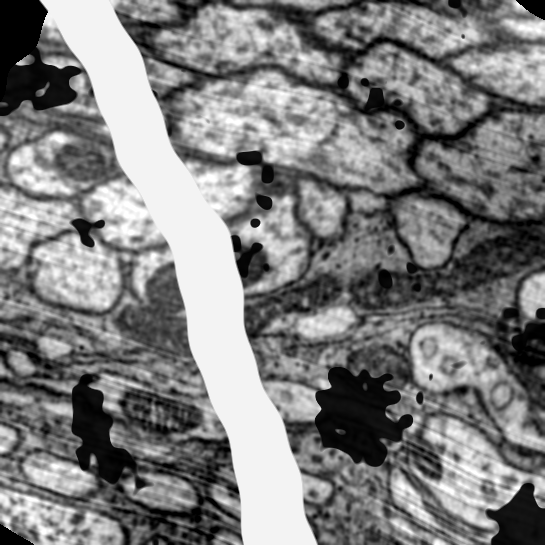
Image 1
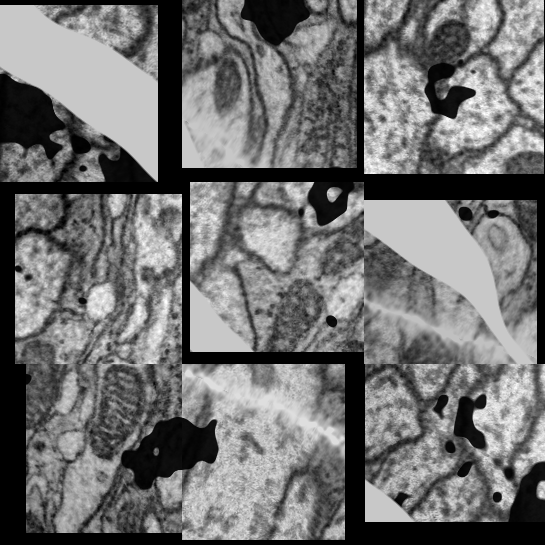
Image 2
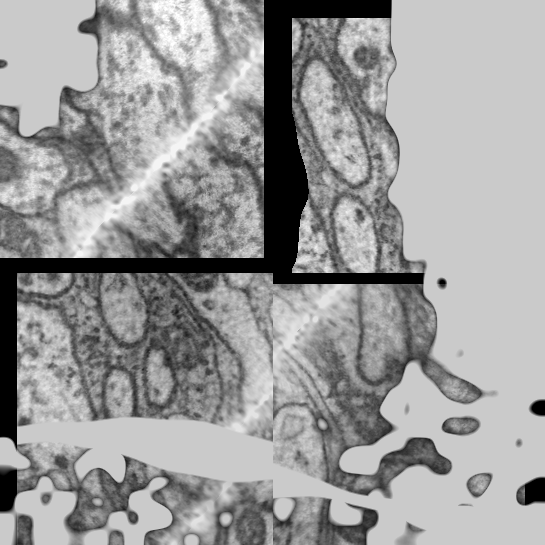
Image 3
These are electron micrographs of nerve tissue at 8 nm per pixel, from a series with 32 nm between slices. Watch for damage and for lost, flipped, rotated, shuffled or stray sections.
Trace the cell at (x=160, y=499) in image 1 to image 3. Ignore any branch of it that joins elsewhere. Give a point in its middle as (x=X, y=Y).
(x=124, y=312)

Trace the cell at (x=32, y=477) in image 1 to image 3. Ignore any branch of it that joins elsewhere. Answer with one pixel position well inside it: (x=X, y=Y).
(x=354, y=233)

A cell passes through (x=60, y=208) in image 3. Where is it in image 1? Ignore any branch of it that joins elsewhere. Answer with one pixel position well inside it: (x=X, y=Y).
(x=323, y=207)

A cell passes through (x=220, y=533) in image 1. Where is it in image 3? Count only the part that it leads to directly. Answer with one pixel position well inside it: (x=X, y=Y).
(x=119, y=390)

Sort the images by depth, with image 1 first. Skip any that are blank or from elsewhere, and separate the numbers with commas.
1, 2, 3

